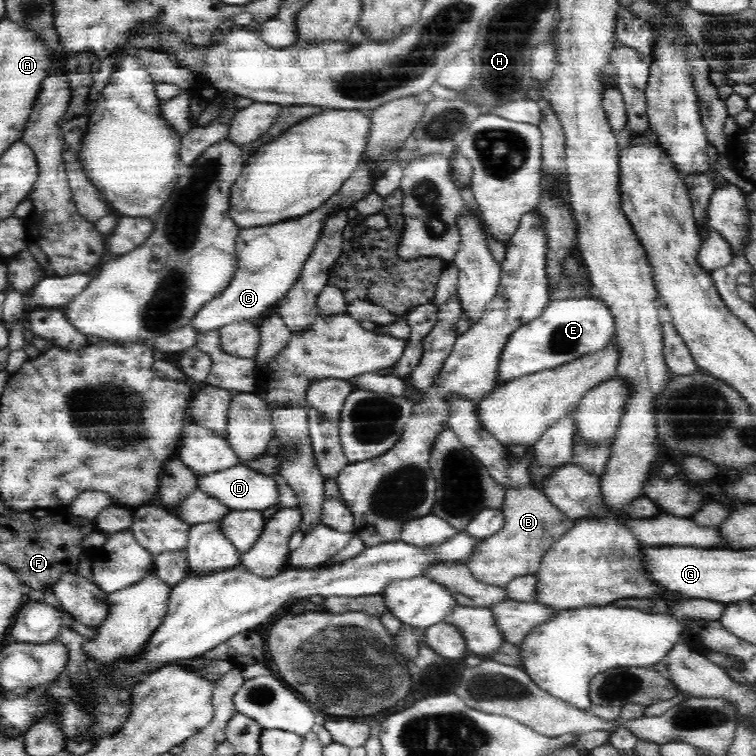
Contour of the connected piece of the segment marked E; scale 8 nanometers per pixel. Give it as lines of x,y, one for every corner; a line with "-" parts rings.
572,298
550,302
546,309
533,319
518,327
506,340
506,346
502,348
502,354
498,356
498,378
495,379
495,388
509,384
517,378
525,377
546,369
558,368
562,364
572,362
576,358
582,358
591,351
602,350
604,346
615,336
614,318
609,307
599,298

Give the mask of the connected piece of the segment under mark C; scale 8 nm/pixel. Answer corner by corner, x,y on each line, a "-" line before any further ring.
360,162
356,172
346,180
341,190
328,202
305,217
293,221
278,221
277,225
256,226
253,229
240,229
236,242
237,268
229,285
211,299
191,320
192,330
204,333
216,330
230,322
254,322
262,320
266,312
272,311
286,292
298,280
306,258
314,251
323,232
326,220
343,209
354,208
374,189
377,178
373,176
377,166
373,162

